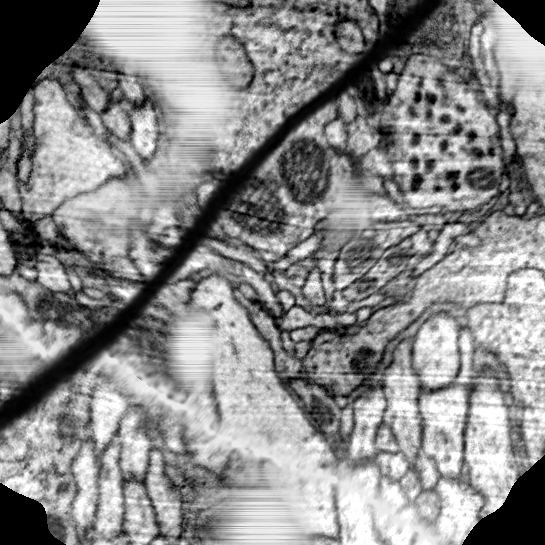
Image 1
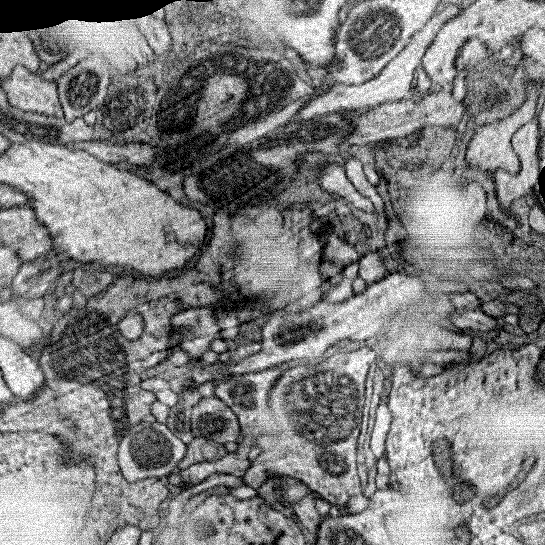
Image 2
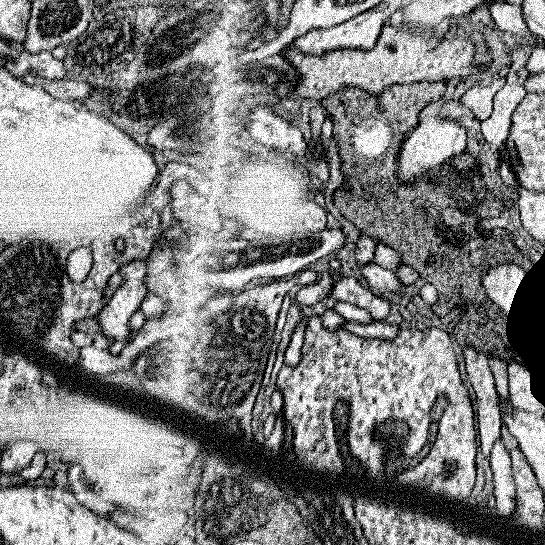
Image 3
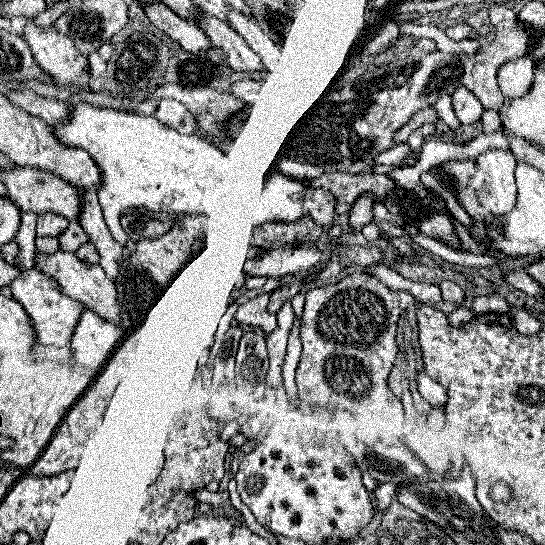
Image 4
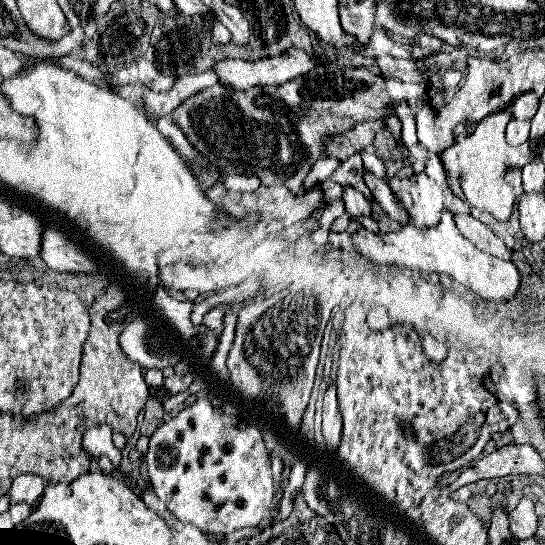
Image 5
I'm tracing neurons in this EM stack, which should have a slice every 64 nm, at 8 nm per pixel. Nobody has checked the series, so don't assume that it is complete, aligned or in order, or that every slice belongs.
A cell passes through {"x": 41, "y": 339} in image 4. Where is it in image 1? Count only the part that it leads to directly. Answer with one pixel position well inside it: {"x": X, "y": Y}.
{"x": 443, "y": 415}

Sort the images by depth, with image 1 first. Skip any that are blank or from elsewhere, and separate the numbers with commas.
1, 4, 5, 2, 3

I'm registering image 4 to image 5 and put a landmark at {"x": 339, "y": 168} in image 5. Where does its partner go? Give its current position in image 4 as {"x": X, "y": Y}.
{"x": 398, "y": 160}

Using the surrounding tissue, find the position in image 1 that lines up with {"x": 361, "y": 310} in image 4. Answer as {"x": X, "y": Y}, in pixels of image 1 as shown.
{"x": 245, "y": 199}

